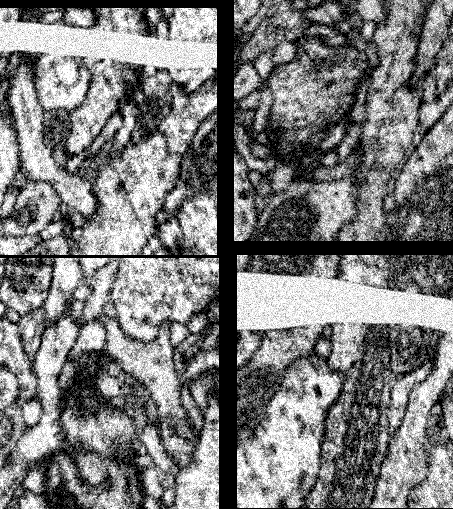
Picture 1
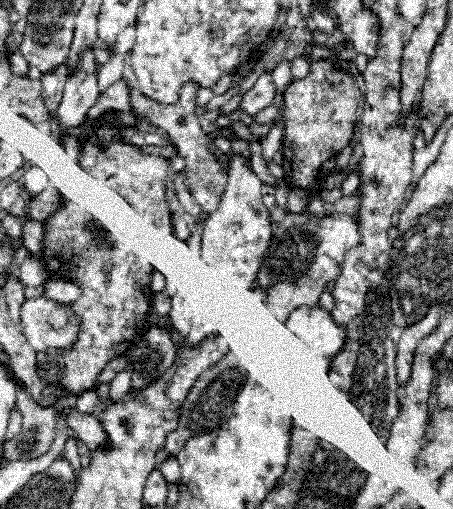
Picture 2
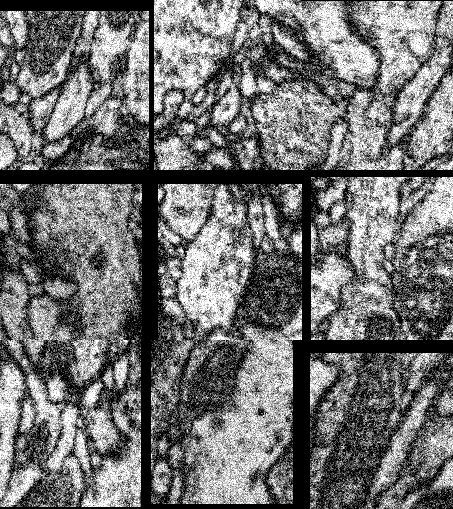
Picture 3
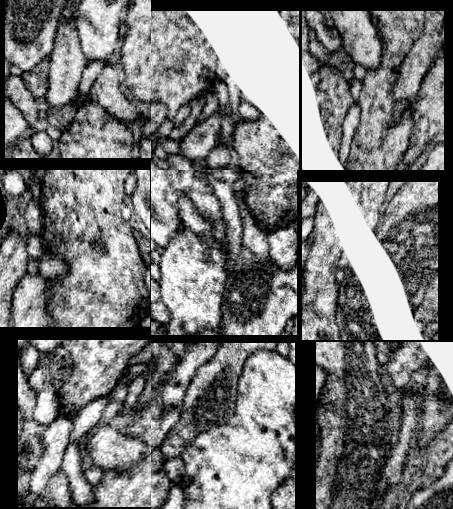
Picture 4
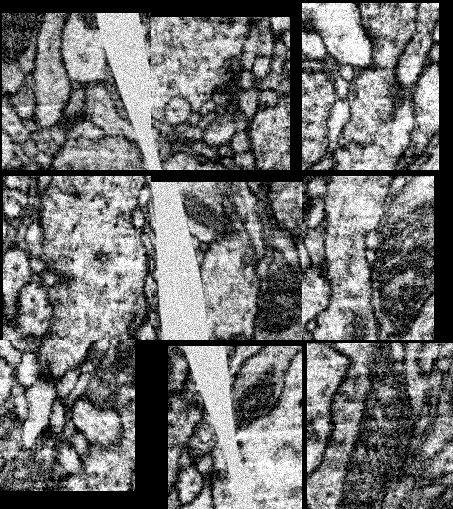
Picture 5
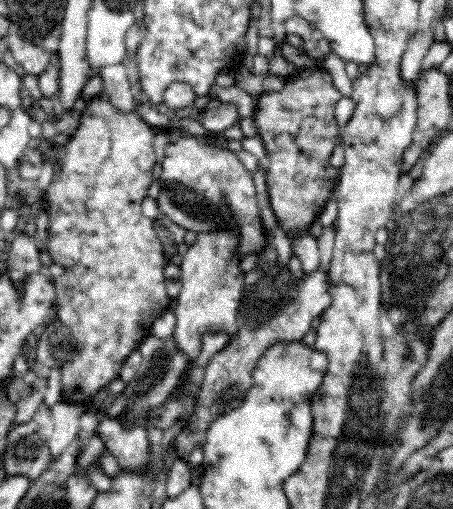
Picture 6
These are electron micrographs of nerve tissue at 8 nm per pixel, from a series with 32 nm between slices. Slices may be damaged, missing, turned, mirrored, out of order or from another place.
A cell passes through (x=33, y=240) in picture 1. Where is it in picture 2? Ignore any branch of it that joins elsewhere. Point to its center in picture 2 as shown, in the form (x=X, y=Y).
(x=12, y=476)

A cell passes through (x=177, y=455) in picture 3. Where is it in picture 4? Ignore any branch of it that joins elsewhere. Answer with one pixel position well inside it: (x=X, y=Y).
(x=175, y=467)

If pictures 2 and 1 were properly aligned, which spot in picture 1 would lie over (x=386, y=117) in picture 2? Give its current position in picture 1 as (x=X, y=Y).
(x=398, y=75)

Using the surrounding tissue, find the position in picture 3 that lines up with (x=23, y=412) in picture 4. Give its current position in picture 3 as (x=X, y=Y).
(x=36, y=394)

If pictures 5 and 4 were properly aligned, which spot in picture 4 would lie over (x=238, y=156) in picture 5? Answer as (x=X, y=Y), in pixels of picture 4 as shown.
(x=218, y=169)

